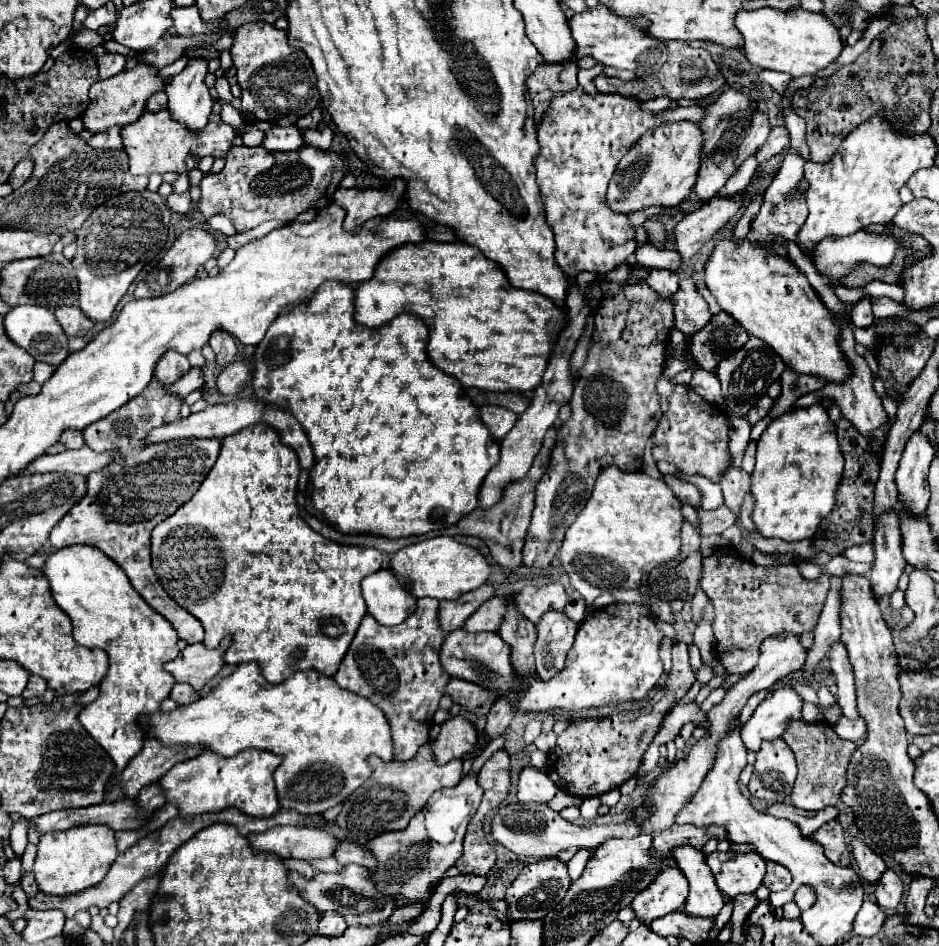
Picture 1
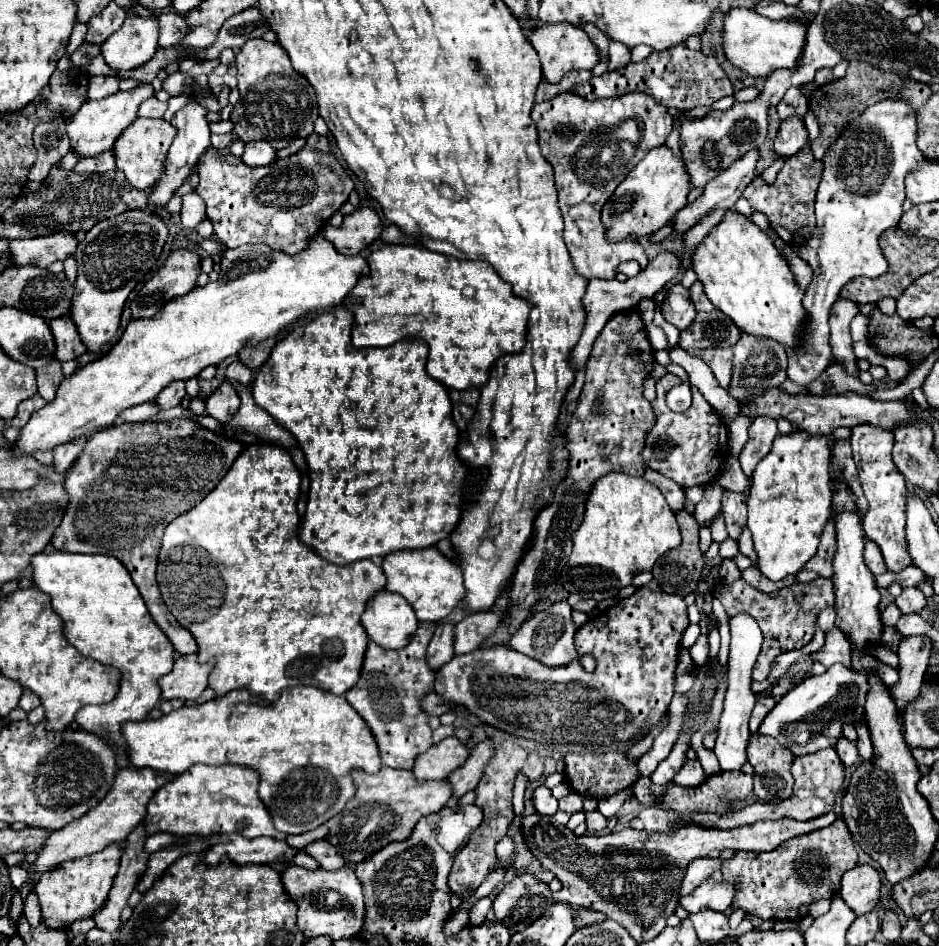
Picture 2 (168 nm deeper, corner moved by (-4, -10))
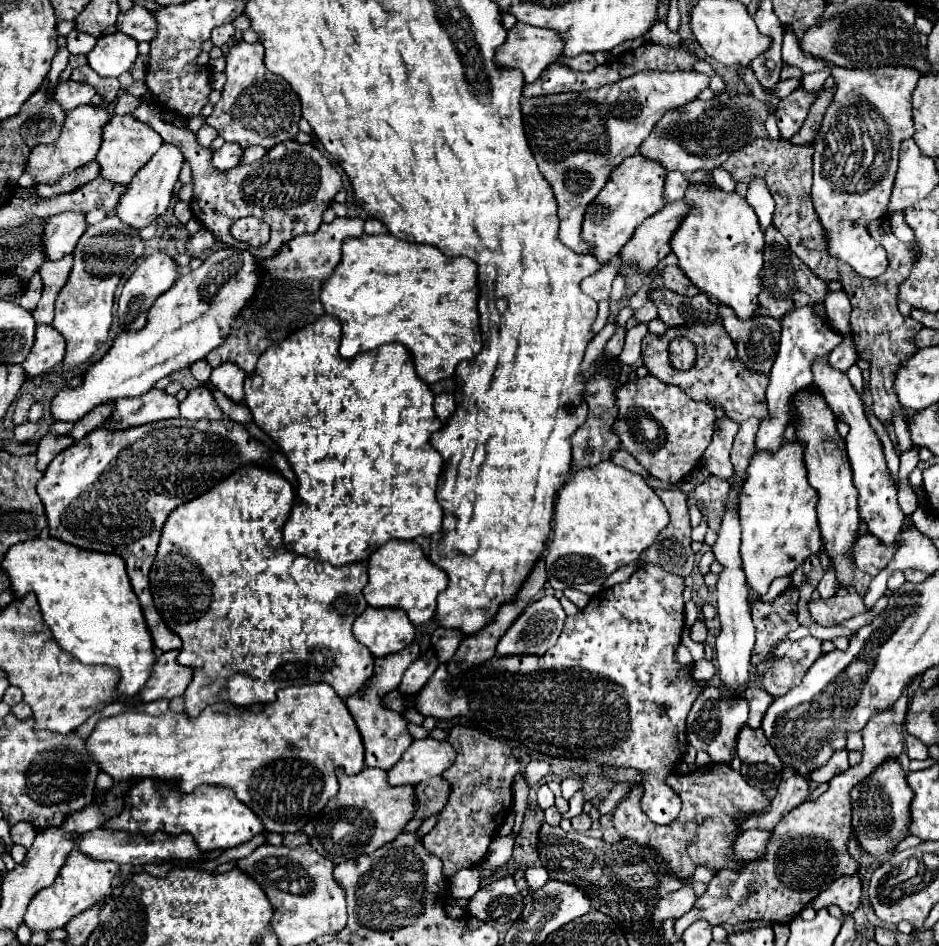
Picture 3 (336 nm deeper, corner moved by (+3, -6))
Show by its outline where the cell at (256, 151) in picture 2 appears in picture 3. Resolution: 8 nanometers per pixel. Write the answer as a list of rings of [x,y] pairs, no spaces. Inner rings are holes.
[[[227,142],[223,148],[219,148],[213,156],[213,166],[217,170],[231,170],[235,166],[239,166],[241,162],[241,156],[243,156],[243,148],[235,142]]]

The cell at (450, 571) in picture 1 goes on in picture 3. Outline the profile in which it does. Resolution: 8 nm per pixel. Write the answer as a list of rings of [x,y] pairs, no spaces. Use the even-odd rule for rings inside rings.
[[[389,540],[369,558],[369,584],[365,586],[363,596],[373,608],[403,608],[409,620],[419,626],[435,616],[437,596],[447,584],[449,576],[423,554],[419,544],[411,540]]]

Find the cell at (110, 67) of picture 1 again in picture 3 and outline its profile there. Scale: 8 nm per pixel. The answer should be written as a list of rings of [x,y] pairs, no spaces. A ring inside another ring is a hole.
[[[65,80],[65,82],[59,82],[59,86],[55,88],[53,100],[59,102],[65,112],[69,112],[79,104],[89,104],[93,96],[95,96],[93,86],[79,84],[79,82],[73,82],[73,80]]]

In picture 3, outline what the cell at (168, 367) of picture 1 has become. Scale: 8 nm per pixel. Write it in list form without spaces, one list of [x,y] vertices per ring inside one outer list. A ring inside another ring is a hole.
[[[151,390],[147,396],[131,398],[131,400],[117,400],[113,420],[107,424],[107,428],[131,428],[141,426],[165,418],[177,418],[179,416],[179,402],[175,396],[169,396],[165,390]]]

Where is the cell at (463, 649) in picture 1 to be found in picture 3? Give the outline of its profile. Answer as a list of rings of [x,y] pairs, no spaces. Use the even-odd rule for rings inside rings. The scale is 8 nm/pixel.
[[[639,564],[637,572],[623,584],[611,586],[607,590],[601,590],[599,594],[595,594],[591,598],[589,606],[589,620],[585,610],[579,610],[575,616],[567,616],[563,634],[559,636],[555,648],[551,648],[551,652],[547,652],[547,662],[545,656],[493,656],[491,660],[469,668],[467,672],[463,672],[461,676],[451,676],[445,664],[439,664],[439,668],[435,670],[435,674],[429,678],[429,682],[423,686],[423,690],[417,694],[417,710],[423,716],[435,716],[435,718],[455,718],[455,716],[473,716],[475,714],[475,722],[483,724],[485,730],[503,736],[507,740],[515,740],[521,744],[527,744],[527,748],[541,752],[541,754],[551,754],[551,756],[563,756],[563,758],[583,758],[583,760],[591,760],[605,766],[631,766],[643,772],[643,788],[645,794],[641,798],[641,808],[643,812],[649,816],[649,820],[653,820],[655,824],[669,824],[671,820],[675,820],[675,816],[681,810],[681,798],[665,784],[665,778],[671,774],[673,766],[683,758],[685,750],[687,750],[687,738],[685,738],[685,718],[687,712],[691,710],[695,698],[699,696],[699,692],[703,690],[703,682],[695,682],[689,678],[689,668],[683,668],[677,660],[675,660],[675,650],[679,646],[681,640],[681,630],[683,630],[683,578],[681,576],[671,576],[669,572],[663,572],[663,568],[655,568],[655,564]]]

